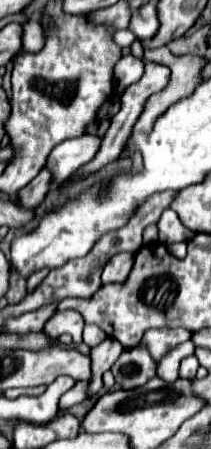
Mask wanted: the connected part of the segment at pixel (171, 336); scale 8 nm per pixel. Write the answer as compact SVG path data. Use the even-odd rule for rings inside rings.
M150 329L150 333L146 333L142 339L142 345L146 345L154 361L158 361L182 341L186 341L186 329Z

